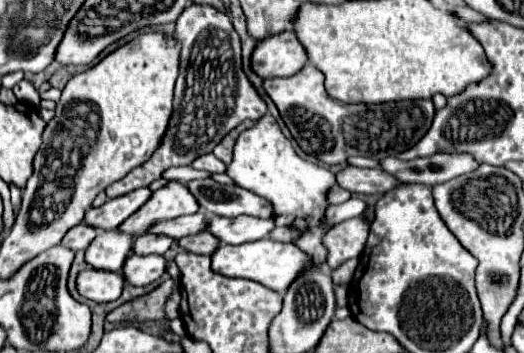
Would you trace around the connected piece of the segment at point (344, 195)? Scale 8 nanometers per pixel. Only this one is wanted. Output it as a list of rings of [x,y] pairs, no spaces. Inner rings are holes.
[[[336,183],[328,192],[327,198],[328,203],[330,205],[336,205],[339,203],[343,203],[351,198],[352,193],[348,190],[344,190],[343,188],[340,188],[338,184]]]

